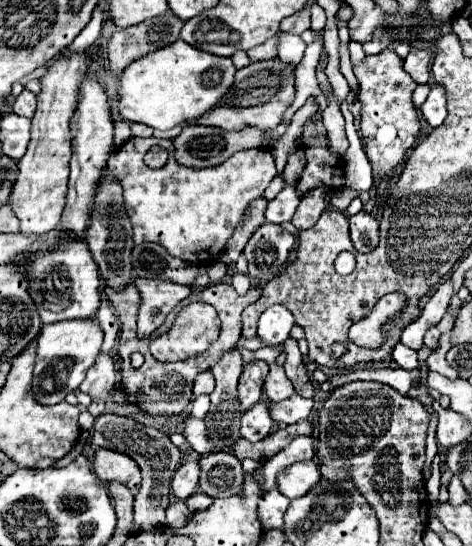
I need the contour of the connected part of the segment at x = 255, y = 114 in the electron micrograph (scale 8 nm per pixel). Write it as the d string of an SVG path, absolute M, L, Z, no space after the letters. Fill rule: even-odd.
M278 59L250 63L248 67L236 71L232 89L228 89L228 93L220 99L216 107L212 107L202 117L182 123L170 131L154 131L154 137L174 139L180 135L182 127L186 125L208 125L208 127L220 127L226 131L240 131L244 127L258 127L264 131L274 129L280 125L282 115L292 105L292 101L294 101L294 69L290 69L288 65L282 65Z

